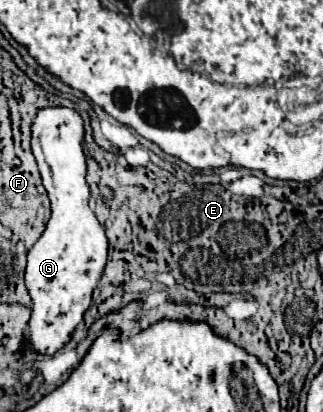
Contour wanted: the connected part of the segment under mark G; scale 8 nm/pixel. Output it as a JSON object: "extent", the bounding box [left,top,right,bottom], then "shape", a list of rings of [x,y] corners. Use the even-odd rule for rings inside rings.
{"extent":[26,107,108,355],"shape":[[[68,107],[40,109],[32,123],[32,153],[52,203],[52,217],[42,237],[28,251],[26,287],[34,303],[28,339],[38,353],[52,355],[68,343],[84,311],[90,307],[92,291],[106,265],[108,239],[88,207],[90,187],[86,183],[84,119],[80,113]]]}

